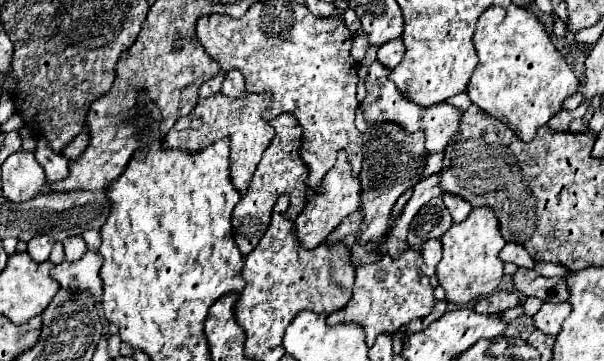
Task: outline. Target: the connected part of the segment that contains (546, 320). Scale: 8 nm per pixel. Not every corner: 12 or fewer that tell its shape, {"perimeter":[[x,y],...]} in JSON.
{"perimeter":[[543,302],[533,316],[535,328],[557,336],[571,304]]}

